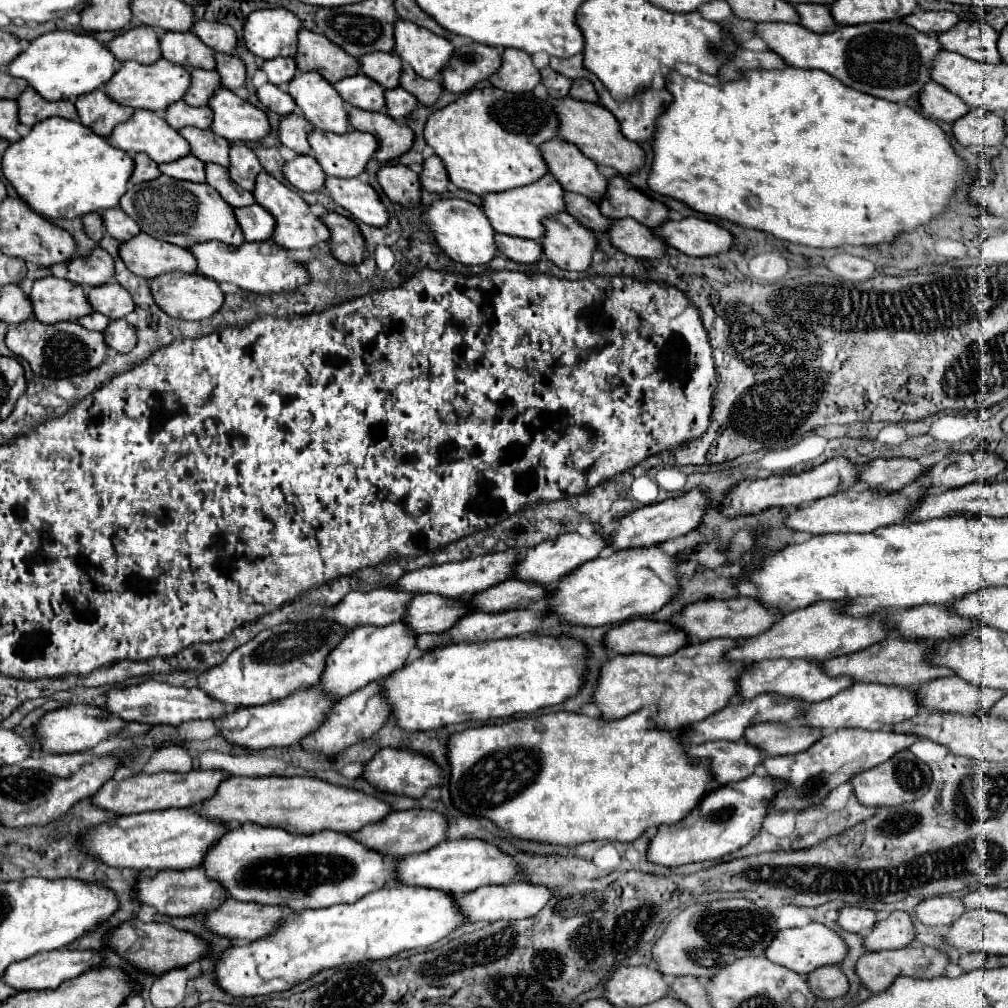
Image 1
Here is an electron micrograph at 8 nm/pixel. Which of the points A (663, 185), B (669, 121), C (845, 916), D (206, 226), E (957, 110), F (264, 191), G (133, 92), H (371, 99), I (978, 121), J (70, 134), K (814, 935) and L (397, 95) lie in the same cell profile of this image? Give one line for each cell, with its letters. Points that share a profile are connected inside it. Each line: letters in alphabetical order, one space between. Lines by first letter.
A B
C
D
E
F
G
H
I
J
K
L

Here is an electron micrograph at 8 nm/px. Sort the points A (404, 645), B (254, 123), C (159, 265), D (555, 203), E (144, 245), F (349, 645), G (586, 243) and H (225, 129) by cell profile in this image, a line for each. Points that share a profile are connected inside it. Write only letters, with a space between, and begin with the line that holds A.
A F
B H
C E
D
G

